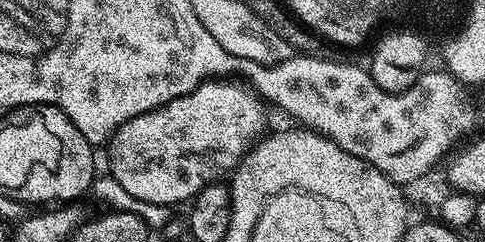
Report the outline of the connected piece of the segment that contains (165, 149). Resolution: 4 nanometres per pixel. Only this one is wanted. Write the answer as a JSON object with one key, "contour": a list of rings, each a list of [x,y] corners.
{"contour":[[[238,81],[202,82],[193,92],[174,98],[169,104],[158,106],[141,116],[133,116],[133,120],[117,127],[106,147],[107,158],[111,161],[110,177],[115,178],[130,196],[148,201],[149,204],[175,208],[178,202],[190,203],[202,186],[212,185],[216,180],[222,179],[219,178],[222,174],[230,175],[243,155],[264,133],[263,109],[264,103]]]}

